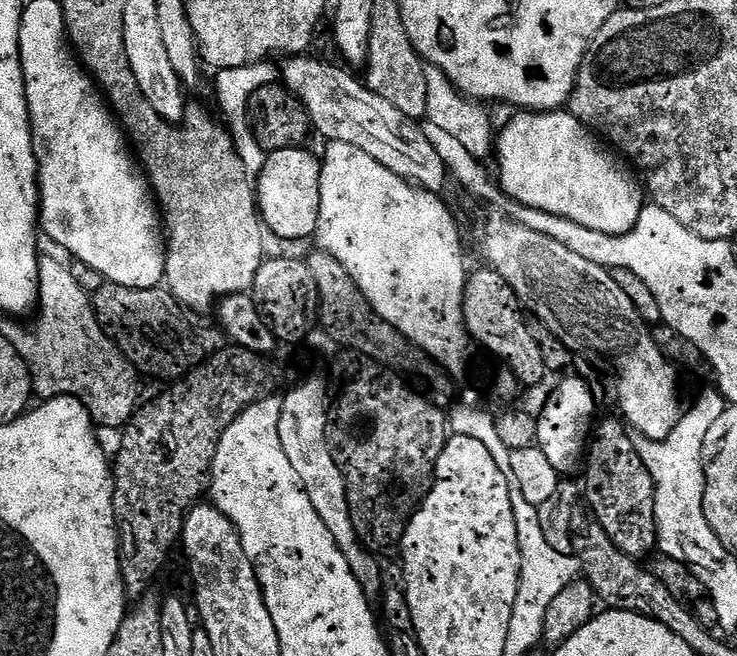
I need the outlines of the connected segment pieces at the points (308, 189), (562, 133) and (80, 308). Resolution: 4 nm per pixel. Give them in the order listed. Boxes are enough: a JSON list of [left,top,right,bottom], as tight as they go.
[[254,146,320,240],[494,111,641,236],[2,259,142,430]]

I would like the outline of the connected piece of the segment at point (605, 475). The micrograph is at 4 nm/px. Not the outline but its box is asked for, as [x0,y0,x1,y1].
[582,419,658,558]

